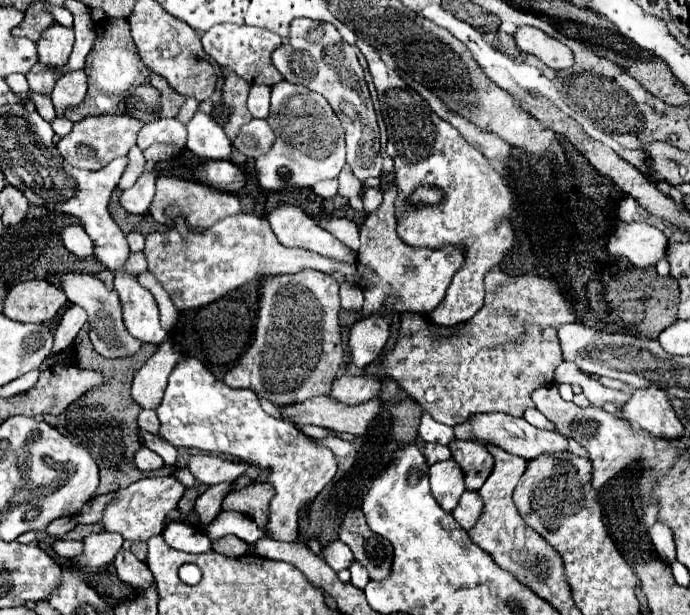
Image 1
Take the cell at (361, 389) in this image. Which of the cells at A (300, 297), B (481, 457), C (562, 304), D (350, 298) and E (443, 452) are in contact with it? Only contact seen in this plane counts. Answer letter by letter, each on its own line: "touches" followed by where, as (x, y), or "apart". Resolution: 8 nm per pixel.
A: touches (331, 385)
B: apart
C: touches (372, 375)
D: apart
E: apart

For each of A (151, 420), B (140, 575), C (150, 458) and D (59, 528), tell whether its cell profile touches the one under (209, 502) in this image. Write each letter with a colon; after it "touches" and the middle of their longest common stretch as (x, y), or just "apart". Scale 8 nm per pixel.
A: apart
B: apart
C: apart
D: apart

